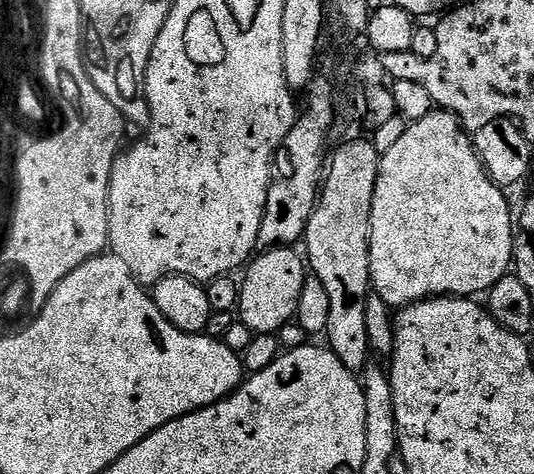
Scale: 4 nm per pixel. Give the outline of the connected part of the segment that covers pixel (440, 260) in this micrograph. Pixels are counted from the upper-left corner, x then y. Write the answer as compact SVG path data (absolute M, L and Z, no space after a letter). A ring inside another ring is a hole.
M435 108L431 114L418 122L409 123L400 136L397 144L392 144L381 155L378 163L378 179L376 192L372 196L372 212L370 213L370 285L391 308L409 306L411 302L422 302L425 298L445 298L447 296L479 296L485 295L501 278L511 273L514 261L514 240L516 222L510 219L510 202L505 198L503 187L493 182L482 167L478 154L474 150L471 135L462 129L462 123L452 114L441 108Z

